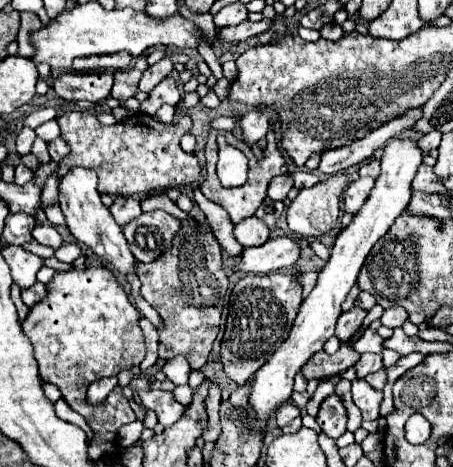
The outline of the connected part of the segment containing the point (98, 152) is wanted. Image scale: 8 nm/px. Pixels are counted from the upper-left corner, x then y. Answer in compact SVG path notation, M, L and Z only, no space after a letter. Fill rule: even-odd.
M64 112L56 118L60 132L62 132L62 140L70 146L70 154L64 156L64 160L58 164L58 178L64 176L64 172L82 166L88 170L94 170L98 174L98 192L100 194L108 194L108 196L156 196L160 192L166 192L168 188L182 188L182 186L190 186L190 184L200 184L202 180L202 166L198 162L198 158L194 154L186 154L180 148L180 138L190 132L192 128L192 118L186 112L180 112L176 116L174 122L170 124L162 124L158 120L154 120L148 114L132 114L128 116L124 122L118 122L114 126L104 126L96 120L96 116L92 112Z

